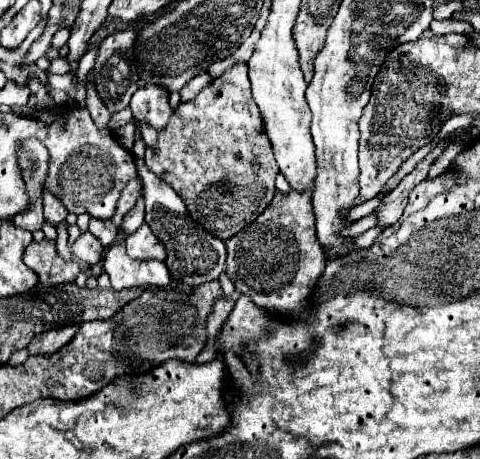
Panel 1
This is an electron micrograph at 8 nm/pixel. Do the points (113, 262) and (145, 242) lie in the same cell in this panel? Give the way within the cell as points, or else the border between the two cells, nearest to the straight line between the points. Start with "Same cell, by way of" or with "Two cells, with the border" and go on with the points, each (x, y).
Two cells, with the border (122, 238), (123, 244), (126, 246), (127, 249), (127, 254), (132, 259), (159, 259), (160, 261), (165, 261)

